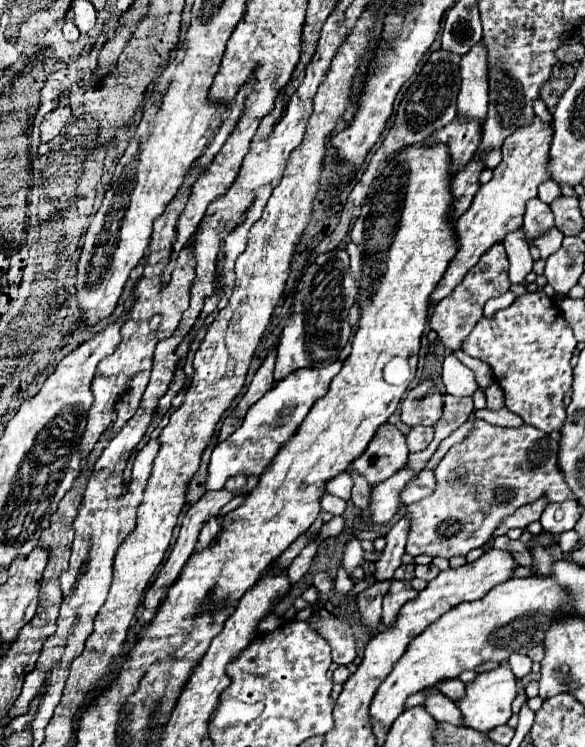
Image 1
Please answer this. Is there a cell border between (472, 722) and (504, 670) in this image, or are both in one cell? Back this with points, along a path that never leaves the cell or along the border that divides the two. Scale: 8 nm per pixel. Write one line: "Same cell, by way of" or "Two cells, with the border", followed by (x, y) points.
Same cell, by way of (476, 718), (479, 690)

